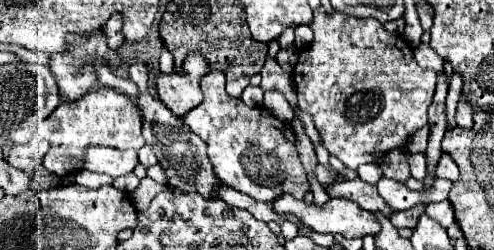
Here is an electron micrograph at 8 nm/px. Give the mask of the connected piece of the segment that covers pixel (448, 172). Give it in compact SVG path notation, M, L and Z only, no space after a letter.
M443 152L439 164L437 164L437 178L447 178L451 182L455 182L459 178L459 168L455 164L455 160L451 158L451 154Z

